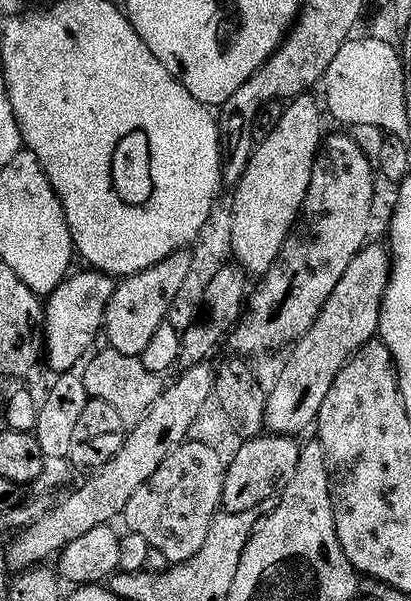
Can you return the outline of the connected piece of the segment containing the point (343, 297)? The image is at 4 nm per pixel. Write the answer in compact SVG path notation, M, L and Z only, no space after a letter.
M367 243L365 248L352 258L352 266L344 270L344 278L336 285L336 290L328 298L324 310L316 318L312 330L304 334L302 339L293 345L290 357L266 397L266 428L275 436L297 437L306 427L313 425L320 414L320 406L324 406L324 398L328 398L328 390L332 390L332 382L336 382L336 374L345 366L355 352L360 351L365 344L378 336L380 310L386 297L386 287L390 285L390 269L392 267L392 253L385 243Z

